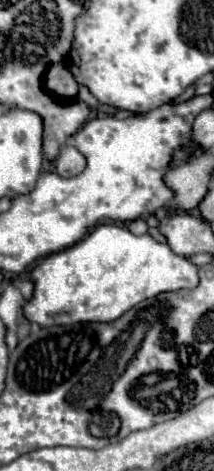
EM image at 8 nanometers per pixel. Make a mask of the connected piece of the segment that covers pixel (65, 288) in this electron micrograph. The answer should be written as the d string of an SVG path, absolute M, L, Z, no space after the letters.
M98 225L82 241L68 249L44 257L32 271L30 281L34 285L32 299L24 303L24 317L40 327L70 325L70 323L110 323L136 307L142 299L156 297L166 291L192 289L198 285L198 267L188 263L184 257L170 251L166 243L158 243L148 233L132 235L126 227Z

